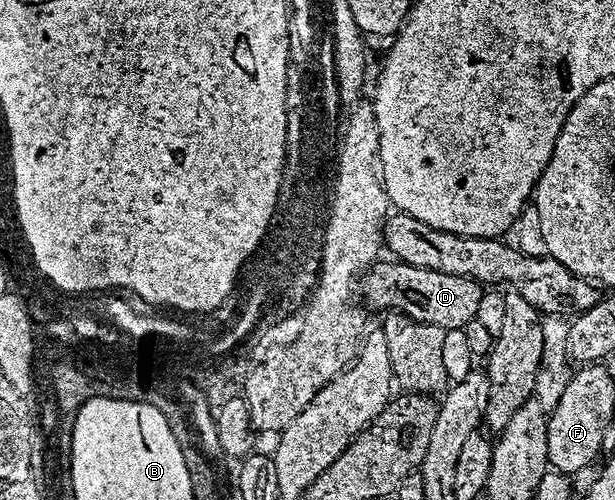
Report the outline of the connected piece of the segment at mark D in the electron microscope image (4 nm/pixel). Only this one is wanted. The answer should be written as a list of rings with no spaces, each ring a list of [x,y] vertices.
[[[375,262],[360,277],[360,300],[367,309],[397,310],[403,316],[441,328],[466,328],[477,317],[484,288],[460,274],[444,274],[401,262]]]

